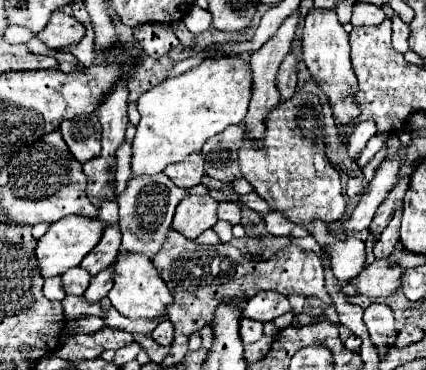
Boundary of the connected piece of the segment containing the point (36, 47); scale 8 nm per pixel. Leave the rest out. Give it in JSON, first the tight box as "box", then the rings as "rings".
{"box":[27,36,61,62],"rings":[[[33,36],[29,42],[27,42],[27,48],[29,48],[29,52],[33,52],[33,54],[49,54],[49,56],[55,56],[59,62],[61,62],[61,52],[55,52],[55,50],[51,50],[51,48],[47,48],[41,40],[37,40],[37,36]]]}

